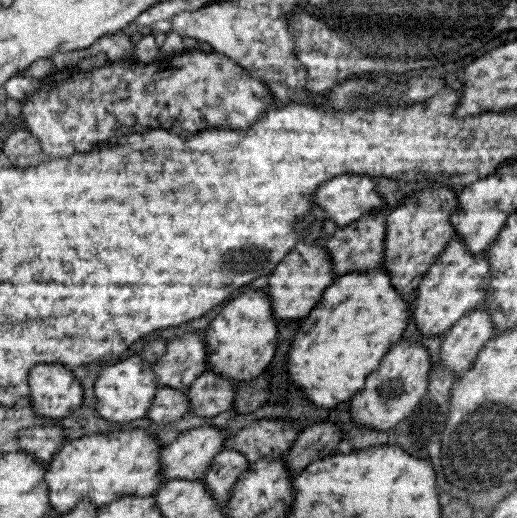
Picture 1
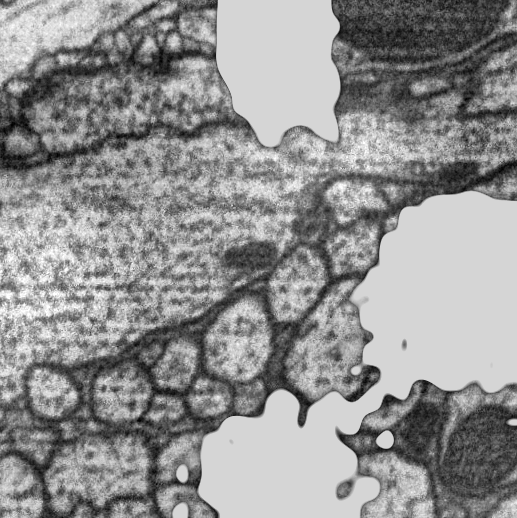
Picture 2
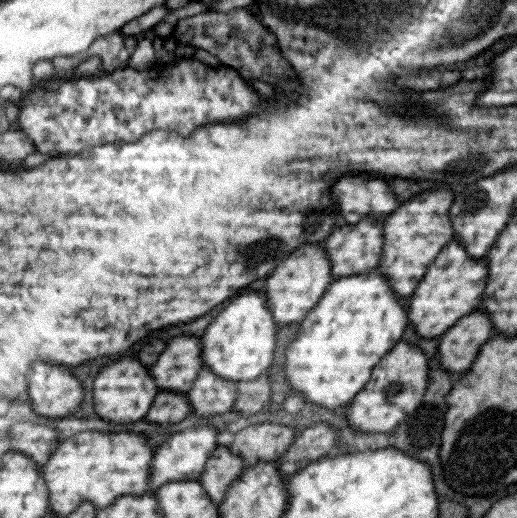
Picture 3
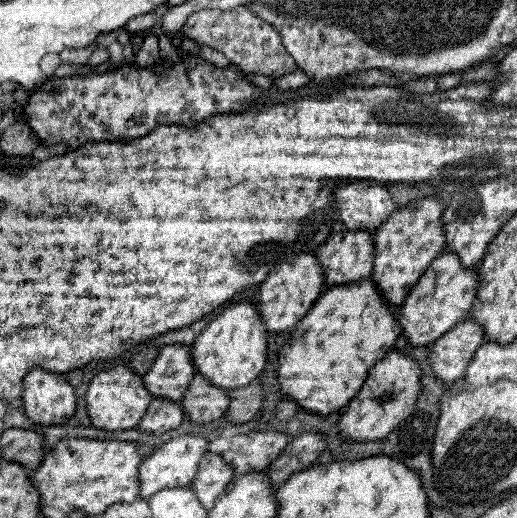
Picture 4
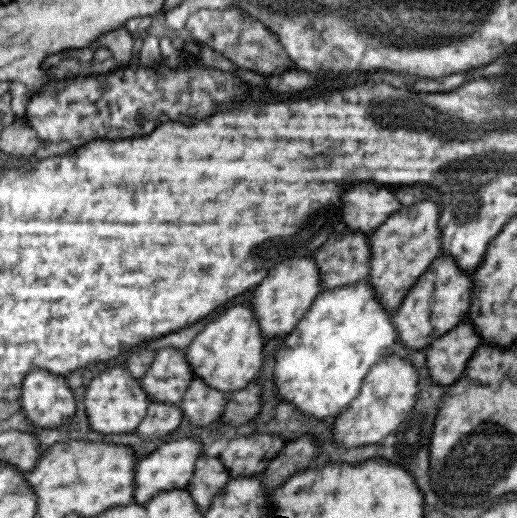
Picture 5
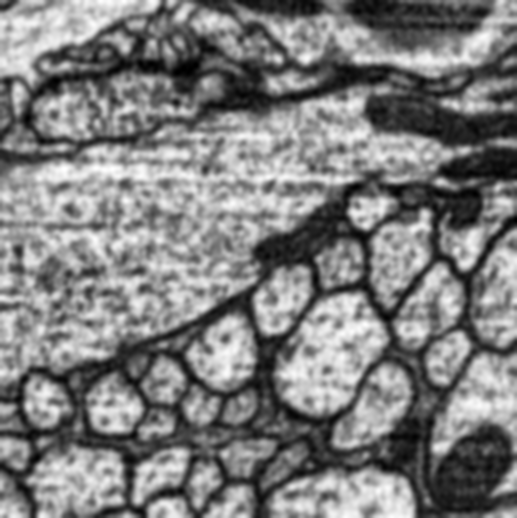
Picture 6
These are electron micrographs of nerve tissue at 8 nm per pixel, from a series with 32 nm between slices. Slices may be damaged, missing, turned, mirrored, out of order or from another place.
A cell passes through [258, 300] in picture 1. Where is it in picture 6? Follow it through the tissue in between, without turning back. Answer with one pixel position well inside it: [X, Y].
[225, 356]

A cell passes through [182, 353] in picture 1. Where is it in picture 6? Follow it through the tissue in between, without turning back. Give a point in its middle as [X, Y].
[166, 381]

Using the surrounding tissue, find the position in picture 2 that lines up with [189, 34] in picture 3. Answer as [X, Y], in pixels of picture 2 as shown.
[194, 29]

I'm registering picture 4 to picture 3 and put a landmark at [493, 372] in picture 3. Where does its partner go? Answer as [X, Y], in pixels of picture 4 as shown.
[488, 377]

